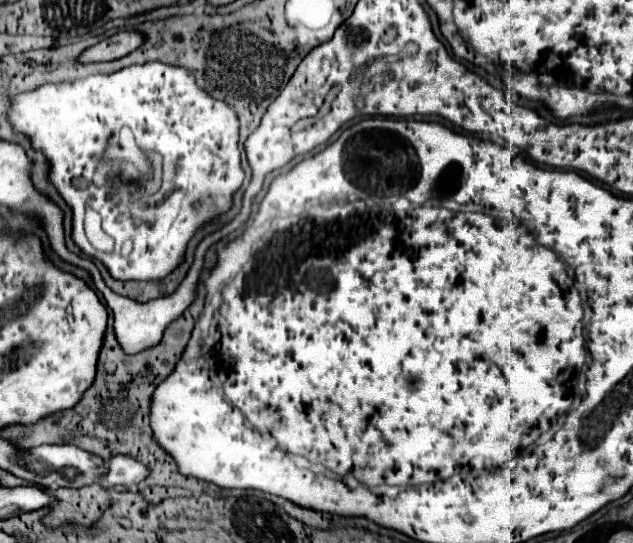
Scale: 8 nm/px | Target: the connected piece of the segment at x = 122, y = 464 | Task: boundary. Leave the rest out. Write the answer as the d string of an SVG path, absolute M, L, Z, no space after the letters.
M114 456L114 460L110 460L108 464L108 474L102 476L98 482L112 490L116 484L124 484L124 486L134 486L140 488L144 486L146 480L146 466L136 462L130 456Z

